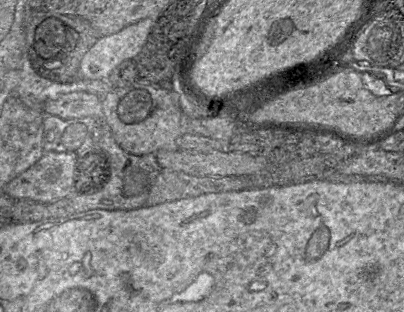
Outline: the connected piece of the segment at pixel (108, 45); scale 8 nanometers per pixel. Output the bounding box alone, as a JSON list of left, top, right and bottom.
[78,18,155,80]

